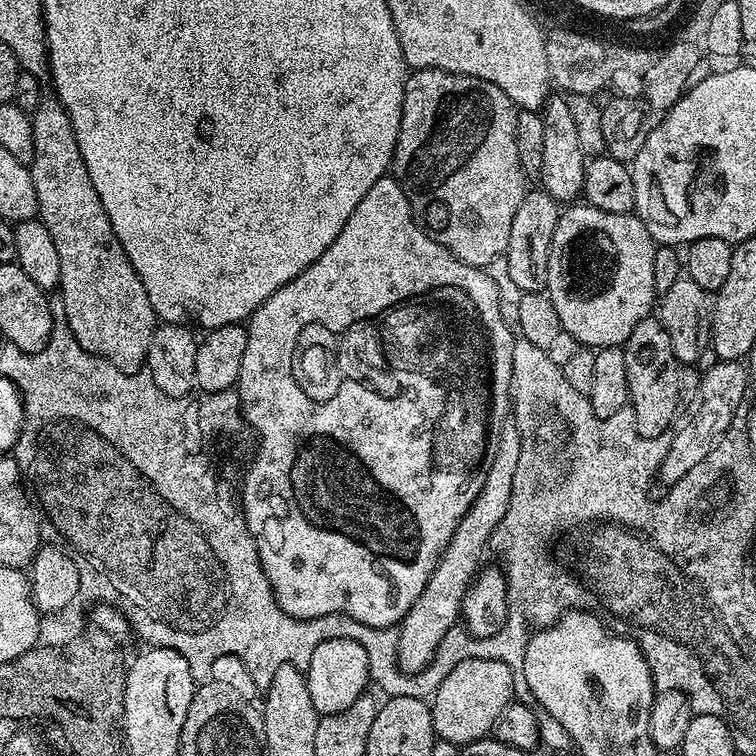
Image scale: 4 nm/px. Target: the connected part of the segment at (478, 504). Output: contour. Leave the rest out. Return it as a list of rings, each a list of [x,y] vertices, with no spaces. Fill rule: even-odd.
[[[505,422],[498,434],[494,462],[490,462],[490,470],[486,470],[486,482],[482,482],[478,498],[474,498],[470,510],[458,522],[422,594],[414,598],[414,606],[410,606],[398,625],[398,662],[401,672],[421,672],[433,663],[441,651],[440,643],[447,638],[456,620],[458,624],[461,619],[464,595],[468,593],[476,573],[481,571],[480,559],[484,556],[484,548],[486,552],[494,530],[502,518],[506,518],[506,510],[510,510],[510,494],[514,490],[514,474],[518,471],[518,457],[521,455],[520,428],[514,422]]]

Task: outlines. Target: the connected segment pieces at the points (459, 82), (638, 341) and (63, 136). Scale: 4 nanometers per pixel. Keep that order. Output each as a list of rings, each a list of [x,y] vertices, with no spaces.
[[[417,68],[409,75],[404,87],[404,97],[402,98],[402,122],[398,130],[398,142],[392,155],[390,165],[391,175],[402,186],[406,198],[412,207],[412,214],[416,217],[421,228],[445,248],[454,258],[466,262],[475,268],[487,269],[494,258],[504,255],[510,242],[510,222],[514,222],[514,214],[518,211],[518,205],[522,202],[526,191],[526,177],[520,163],[518,162],[518,146],[514,146],[516,137],[516,114],[517,107],[512,99],[498,86],[486,82],[477,76],[467,76],[466,74],[454,74],[441,68]]]
[[[649,318],[634,326],[630,338],[622,347],[626,354],[628,402],[638,434],[646,438],[664,436],[673,427],[672,419],[680,408],[682,368],[674,358],[674,350],[670,350],[670,334],[666,334],[660,319]]]
[[[45,98],[40,105],[31,112],[32,125],[34,126],[34,158],[30,165],[32,181],[34,182],[34,194],[38,194],[38,219],[44,223],[46,230],[50,230],[50,238],[54,238],[54,246],[58,250],[58,259],[62,265],[60,286],[58,294],[64,300],[66,306],[66,322],[82,350],[90,354],[100,356],[106,362],[110,362],[118,370],[123,372],[138,372],[145,367],[148,351],[150,350],[150,338],[154,334],[158,317],[154,306],[150,306],[150,298],[146,294],[146,286],[142,286],[142,278],[134,270],[130,258],[126,258],[126,250],[122,250],[122,242],[118,242],[118,234],[114,234],[114,226],[110,226],[110,218],[106,214],[106,206],[102,206],[102,198],[98,198],[98,190],[94,190],[94,182],[90,182],[90,174],[86,174],[86,162],[82,162],[82,150],[78,150],[78,138],[74,134],[74,126],[70,126],[70,114],[62,107],[59,100]]]

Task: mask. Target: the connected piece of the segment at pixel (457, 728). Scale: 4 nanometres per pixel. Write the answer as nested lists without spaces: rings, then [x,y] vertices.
[[[469,655],[468,660],[457,659],[434,689],[430,700],[434,730],[439,739],[461,746],[485,739],[495,729],[502,710],[513,703],[512,691],[518,688],[514,670],[506,662]]]

